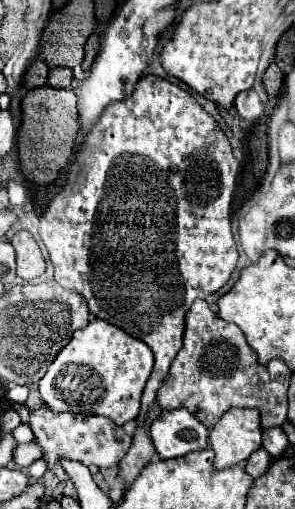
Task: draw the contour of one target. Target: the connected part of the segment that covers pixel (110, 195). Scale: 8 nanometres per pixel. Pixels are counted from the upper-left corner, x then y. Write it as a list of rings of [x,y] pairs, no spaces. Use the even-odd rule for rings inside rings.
[[[144,75],[134,93],[128,99],[110,103],[94,127],[84,135],[84,143],[78,147],[74,161],[70,163],[66,185],[52,199],[40,219],[40,237],[50,253],[56,283],[64,289],[78,291],[86,299],[92,315],[118,325],[154,351],[156,363],[144,387],[142,407],[136,419],[138,429],[132,437],[132,447],[122,463],[118,463],[122,493],[128,491],[154,455],[154,445],[146,435],[144,423],[148,407],[156,401],[158,387],[164,383],[168,369],[182,347],[190,305],[194,299],[208,299],[214,295],[228,283],[230,271],[236,269],[238,249],[230,227],[230,203],[238,169],[240,165],[232,155],[226,133],[216,127],[216,121],[204,111],[204,107],[180,85],[158,75]]]

